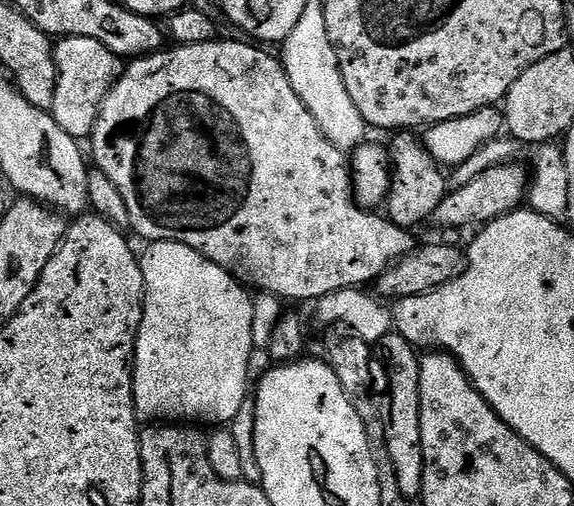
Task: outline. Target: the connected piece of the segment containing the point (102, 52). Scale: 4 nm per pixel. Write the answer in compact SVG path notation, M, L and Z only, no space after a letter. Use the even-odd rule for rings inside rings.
M80 36L62 37L54 45L55 49L55 93L53 106L49 109L51 116L65 130L65 134L76 138L90 137L95 131L99 117L99 107L103 99L115 85L121 71L120 57L114 56L109 46L101 46L94 38Z

